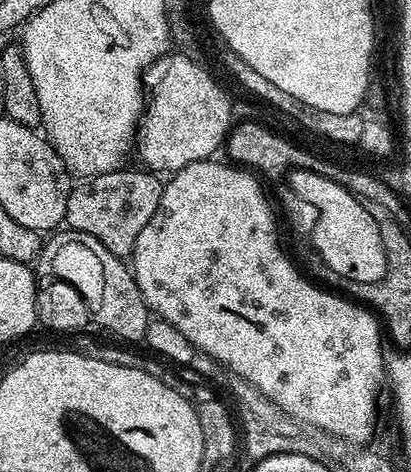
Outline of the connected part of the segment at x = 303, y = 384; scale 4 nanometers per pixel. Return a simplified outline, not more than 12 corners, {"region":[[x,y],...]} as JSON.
{"region":[[186,164],[145,304],[305,427],[376,430],[371,309],[280,247],[261,179]]}

